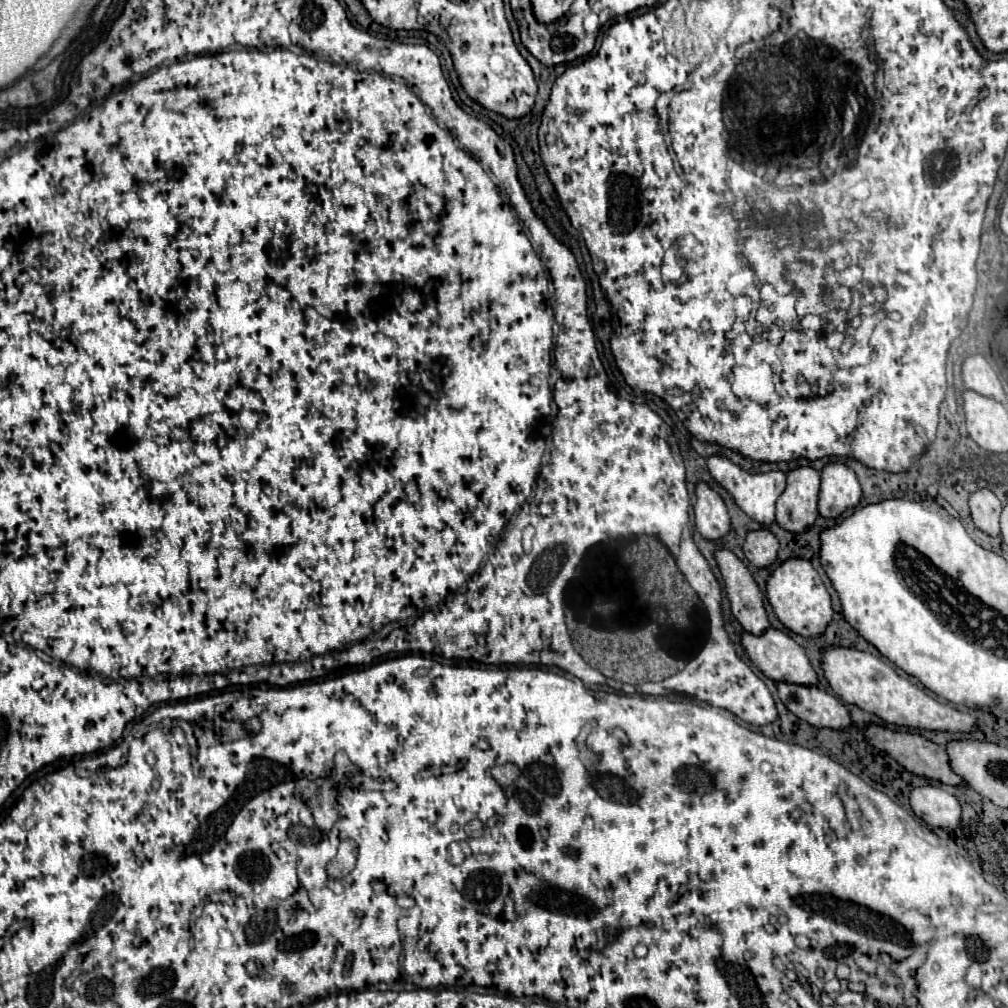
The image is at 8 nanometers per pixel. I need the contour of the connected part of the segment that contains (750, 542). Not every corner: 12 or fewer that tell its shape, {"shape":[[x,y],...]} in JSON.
{"shape":[[767,528],[749,532],[743,544],[755,566],[773,564],[779,542]]}

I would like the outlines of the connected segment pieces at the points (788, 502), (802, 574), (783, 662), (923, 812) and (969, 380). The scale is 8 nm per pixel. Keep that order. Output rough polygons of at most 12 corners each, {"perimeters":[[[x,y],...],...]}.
{"perimeters":[[[787,472],[777,524],[807,530],[817,518],[819,472]],[[805,558],[769,574],[767,600],[805,638],[833,618],[831,596]],[[767,628],[743,632],[749,660],[775,682],[813,686],[817,674],[805,650]],[[939,786],[909,794],[911,810],[933,828],[955,828],[957,798]],[[967,356],[965,388],[1005,402],[1003,386],[985,356]]]}

